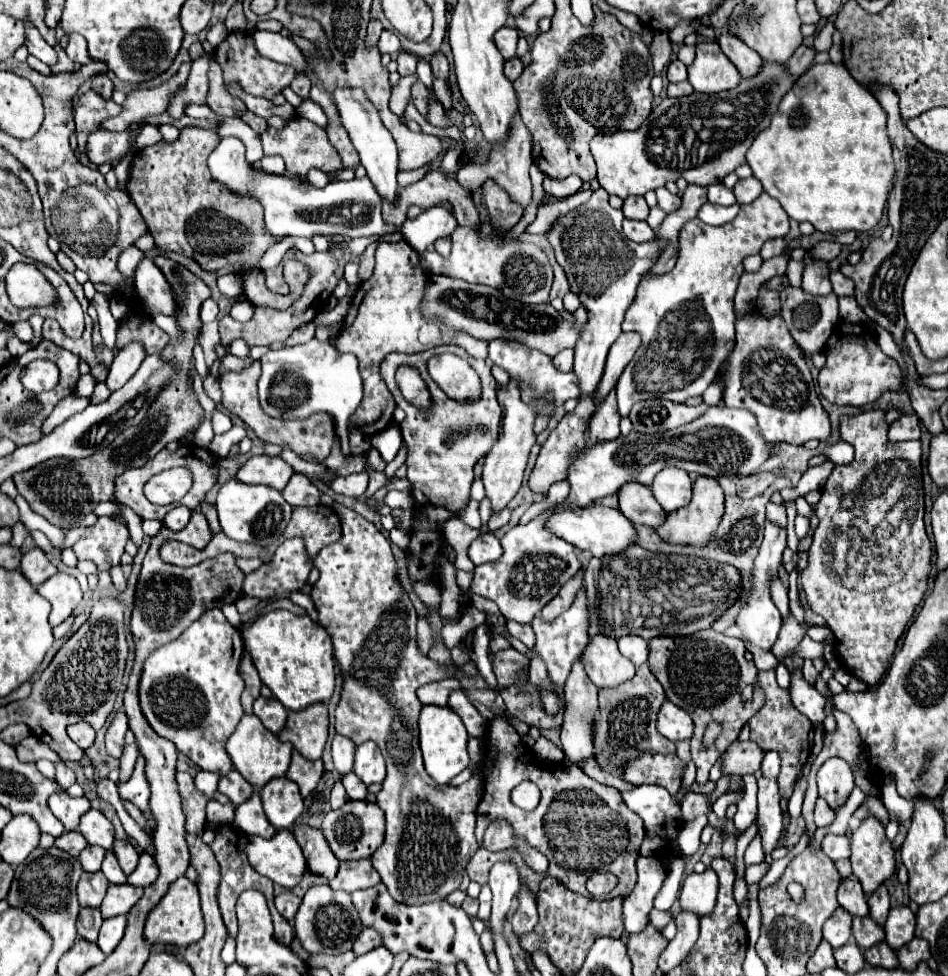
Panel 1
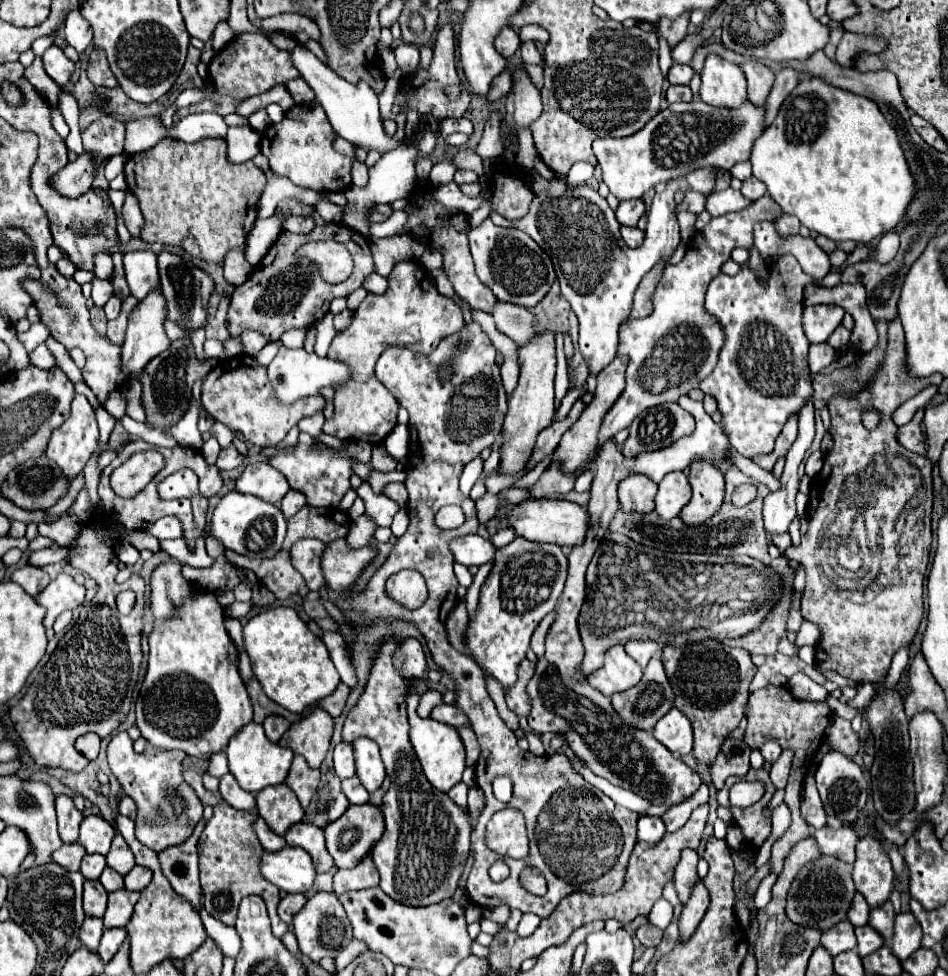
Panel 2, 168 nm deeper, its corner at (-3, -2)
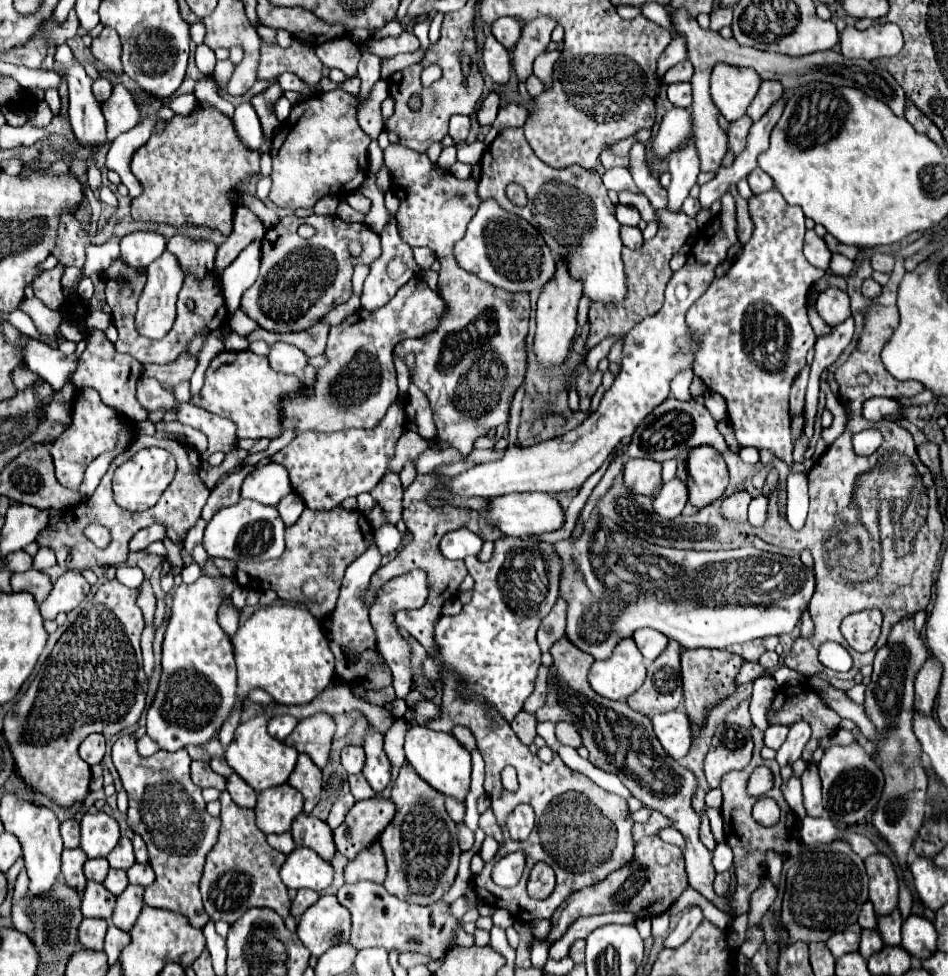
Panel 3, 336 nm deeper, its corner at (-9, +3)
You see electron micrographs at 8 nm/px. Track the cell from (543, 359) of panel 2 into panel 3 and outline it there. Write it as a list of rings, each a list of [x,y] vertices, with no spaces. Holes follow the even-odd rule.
[[[557,262],[557,274],[541,288],[537,300],[537,332],[535,332],[535,354],[539,364],[555,366],[565,360],[571,340],[577,330],[577,304],[581,300],[581,282],[569,278],[569,268],[565,262]]]

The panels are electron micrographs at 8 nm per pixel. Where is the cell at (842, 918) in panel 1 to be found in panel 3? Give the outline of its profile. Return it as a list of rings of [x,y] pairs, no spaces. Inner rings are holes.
[[[853,924],[847,930],[833,934],[827,940],[827,948],[831,950],[831,954],[835,958],[841,958],[843,954],[849,954],[849,952],[857,952],[859,950],[859,938],[861,938],[861,926],[859,924]]]

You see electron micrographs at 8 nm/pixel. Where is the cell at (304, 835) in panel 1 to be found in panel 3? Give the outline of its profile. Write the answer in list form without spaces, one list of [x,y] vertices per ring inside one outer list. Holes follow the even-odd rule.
[[[299,814],[293,820],[291,834],[297,846],[305,846],[315,850],[323,860],[331,862],[335,854],[335,844],[333,844],[333,830],[319,818],[311,814]]]

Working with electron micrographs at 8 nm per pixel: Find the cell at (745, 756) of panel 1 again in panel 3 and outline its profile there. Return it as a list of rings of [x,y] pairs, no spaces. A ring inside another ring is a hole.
[[[737,724],[717,726],[705,756],[705,778],[709,788],[717,788],[723,774],[745,768],[751,760],[751,752],[753,740],[749,728]]]

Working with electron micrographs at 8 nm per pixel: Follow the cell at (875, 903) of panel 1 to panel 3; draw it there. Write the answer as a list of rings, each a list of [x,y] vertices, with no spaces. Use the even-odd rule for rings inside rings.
[[[893,910],[887,916],[879,916],[877,918],[877,930],[879,930],[883,942],[887,942],[889,946],[901,944],[901,924],[903,924],[903,920],[901,920],[899,910]]]

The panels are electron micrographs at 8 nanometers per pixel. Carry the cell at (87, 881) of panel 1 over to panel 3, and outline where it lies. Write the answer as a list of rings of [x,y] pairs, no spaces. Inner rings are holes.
[[[87,882],[87,888],[81,898],[83,918],[103,918],[109,920],[115,908],[115,896],[97,882]]]

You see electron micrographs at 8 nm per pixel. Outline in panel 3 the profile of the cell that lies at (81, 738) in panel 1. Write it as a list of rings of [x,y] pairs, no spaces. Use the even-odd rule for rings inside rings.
[[[89,734],[79,746],[79,756],[89,766],[99,764],[103,760],[103,754],[105,754],[105,738],[101,734]]]

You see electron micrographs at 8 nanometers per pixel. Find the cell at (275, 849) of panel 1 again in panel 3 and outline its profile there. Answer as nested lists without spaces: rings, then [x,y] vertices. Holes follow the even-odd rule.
[[[295,848],[283,868],[281,868],[281,880],[287,888],[311,888],[315,892],[323,892],[333,882],[333,866],[319,858],[309,848]]]

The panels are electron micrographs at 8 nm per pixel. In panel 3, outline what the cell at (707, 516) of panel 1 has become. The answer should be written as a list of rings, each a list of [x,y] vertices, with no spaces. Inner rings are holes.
[[[697,446],[689,452],[687,474],[689,502],[697,508],[719,500],[729,482],[725,460],[711,446]]]

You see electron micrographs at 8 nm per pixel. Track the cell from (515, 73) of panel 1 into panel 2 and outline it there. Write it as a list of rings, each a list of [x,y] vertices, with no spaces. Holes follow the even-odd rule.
[[[505,69],[493,83],[491,83],[491,91],[489,91],[489,99],[491,101],[497,101],[499,97],[507,95],[511,91],[511,85],[513,85],[513,79],[511,79],[511,73]]]

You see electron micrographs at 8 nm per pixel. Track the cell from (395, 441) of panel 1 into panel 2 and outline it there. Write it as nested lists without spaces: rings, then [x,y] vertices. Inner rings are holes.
[[[395,425],[391,435],[385,437],[383,445],[393,459],[397,459],[397,461],[405,459],[409,453],[409,429],[407,429],[407,425]]]

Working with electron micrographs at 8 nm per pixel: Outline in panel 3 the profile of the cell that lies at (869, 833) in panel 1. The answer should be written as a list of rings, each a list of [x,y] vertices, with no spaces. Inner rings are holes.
[[[873,854],[865,858],[869,874],[869,900],[875,906],[875,914],[889,914],[897,908],[897,874],[891,860],[885,854]]]

